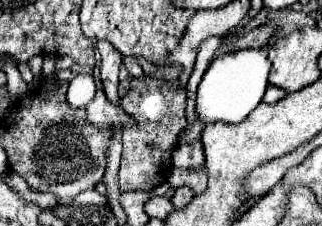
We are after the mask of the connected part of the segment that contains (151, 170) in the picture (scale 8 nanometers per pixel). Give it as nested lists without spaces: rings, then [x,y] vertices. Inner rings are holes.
[[[151,77],[131,79],[131,89],[121,99],[123,111],[127,115],[131,115],[131,119],[133,119],[133,125],[123,129],[123,155],[121,155],[121,169],[119,169],[121,191],[151,191],[157,185],[161,185],[163,181],[167,181],[167,177],[169,177],[171,187],[175,187],[175,189],[177,189],[177,181],[181,181],[181,185],[191,187],[197,195],[201,195],[205,191],[205,187],[207,187],[207,171],[205,171],[205,167],[199,167],[199,169],[177,169],[175,167],[171,171],[171,151],[177,145],[179,133],[187,127],[185,99],[187,99],[187,91],[185,91],[185,87],[179,87],[179,83],[167,83],[167,81],[151,79]]]

